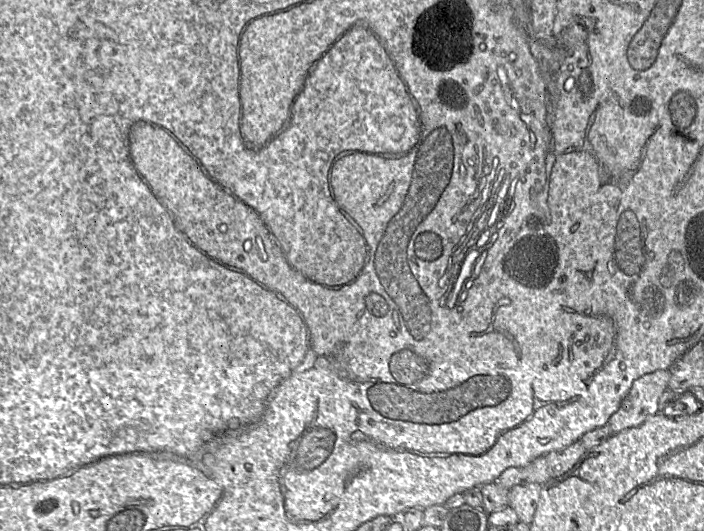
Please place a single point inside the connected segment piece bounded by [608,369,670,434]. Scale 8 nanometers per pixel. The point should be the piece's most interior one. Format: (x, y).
(641, 402)

